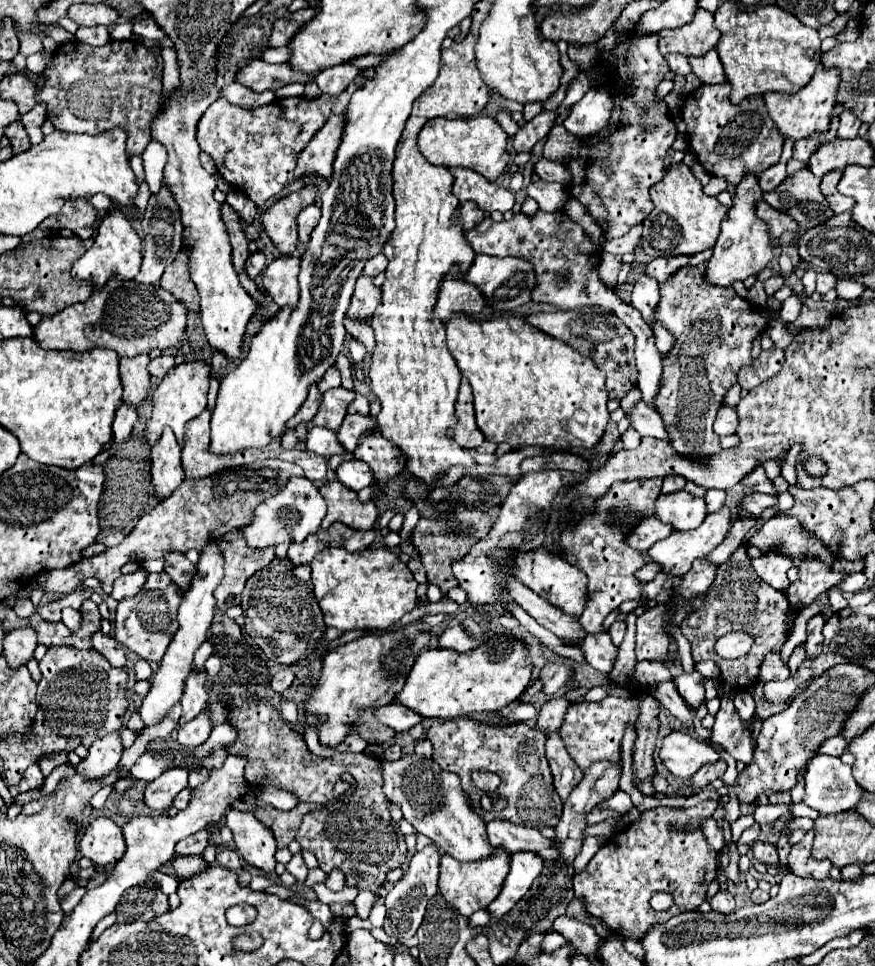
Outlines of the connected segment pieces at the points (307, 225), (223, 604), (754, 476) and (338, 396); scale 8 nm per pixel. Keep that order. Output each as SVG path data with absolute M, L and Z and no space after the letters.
M317 205L305 207L305 209L299 213L297 223L299 223L299 241L301 241L301 243L307 243L307 241L309 241L311 229L315 229L317 221L319 221L319 207L317 207Z
M239 531L225 533L221 537L221 549L225 557L225 577L215 589L217 607L227 611L233 605L241 603L241 591L245 581L259 569L267 567L275 559L275 549L265 549L265 553L255 553L247 549L243 535Z
M759 467L759 469L755 469L753 473L749 473L743 481L741 481L741 485L749 485L753 491L759 491L759 493L767 493L767 495L777 495L777 491L775 491L775 487L773 487L773 483L767 479L767 475L765 475L765 471L763 471L763 467Z
M339 387L339 389L329 389L323 393L321 407L317 415L307 423L309 429L313 427L327 427L331 431L337 431L345 419L347 405L355 399L355 393Z

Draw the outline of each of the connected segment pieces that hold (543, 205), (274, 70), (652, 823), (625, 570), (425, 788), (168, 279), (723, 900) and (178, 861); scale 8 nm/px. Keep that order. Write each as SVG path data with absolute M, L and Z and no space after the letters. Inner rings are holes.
M535 181L527 185L527 195L533 197L539 203L539 209L543 211L555 211L565 205L569 199L569 193L563 191L561 183L547 183L547 181Z
M253 59L247 63L247 67L237 71L235 81L253 89L255 93L261 93L267 89L275 91L277 87L283 87L283 85L295 83L295 81L309 83L309 81L313 81L313 77L307 77L305 73L289 69L287 63L271 65L271 63L265 63L261 59Z
M707 799L685 811L671 807L645 811L637 823L609 837L587 867L575 873L575 897L585 903L587 913L603 919L615 935L633 939L643 939L653 925L665 923L675 915L697 911L707 895L707 885L717 877L717 853L707 845L701 829L689 833L683 827L689 819L707 821L717 807L717 801ZM669 823L675 823L677 831L671 831ZM657 891L671 893L675 905L667 911L653 911L649 899Z
M647 479L647 481L623 481L623 485L613 485L599 501L599 509L595 517L583 517L575 529L567 529L563 533L563 549L567 547L567 561L579 567L589 577L589 601L587 609L581 615L583 629L591 635L603 633L603 619L615 611L623 601L639 599L643 585L633 577L637 569L645 565L645 559L639 551L631 549L623 537L633 523L653 513L653 503L661 493L663 479Z
M403 755L397 761L383 763L383 793L391 803L399 803L403 817L417 829L417 833L429 837L435 845L457 861L481 861L493 853L483 819L473 813L459 777L449 771L441 771L433 759L423 755Z
M179 253L177 259L167 265L163 277L161 277L161 287L173 293L177 301L185 303L189 311L199 311L199 293L187 273L187 253Z
M725 889L717 891L717 893L709 899L709 903L711 903L713 911L719 911L719 913L731 913L731 911L735 909L735 899L733 899L733 895L731 895L729 891L725 891Z
M175 857L175 861L171 863L177 879L187 879L193 877L195 873L207 869L207 863L203 861L203 857Z

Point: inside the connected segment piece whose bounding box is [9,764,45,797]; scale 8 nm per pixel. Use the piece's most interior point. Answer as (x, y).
(32, 777)

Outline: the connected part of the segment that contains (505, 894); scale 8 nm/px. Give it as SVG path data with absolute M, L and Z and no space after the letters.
M515 853L511 855L511 869L503 883L497 899L487 907L491 919L501 919L531 887L531 883L543 871L543 859L535 853Z

